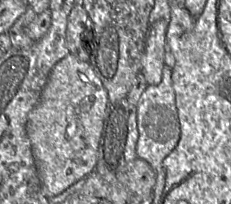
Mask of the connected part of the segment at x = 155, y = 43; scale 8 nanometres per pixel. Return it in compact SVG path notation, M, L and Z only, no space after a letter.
M160 19L150 25L142 54L142 73L148 85L157 85L166 65L167 28L169 21Z

